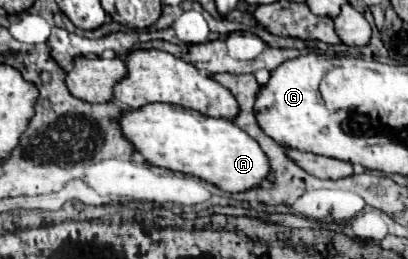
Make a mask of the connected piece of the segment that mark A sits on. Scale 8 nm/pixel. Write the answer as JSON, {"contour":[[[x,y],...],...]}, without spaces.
{"contour":[[[143,104],[137,110],[123,110],[117,122],[125,140],[129,140],[151,166],[197,176],[225,192],[253,188],[269,176],[265,152],[231,120],[203,116],[175,104]]]}

